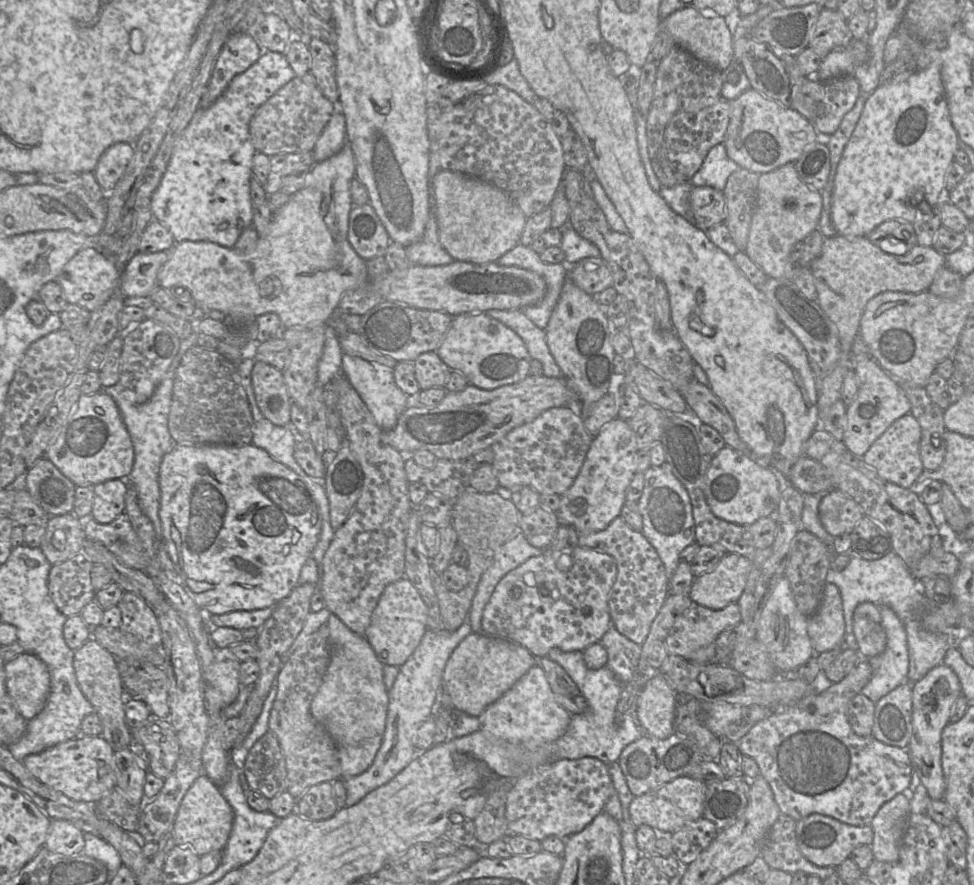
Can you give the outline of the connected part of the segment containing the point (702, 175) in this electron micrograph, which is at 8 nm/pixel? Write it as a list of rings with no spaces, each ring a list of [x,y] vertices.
[[[717,144],[709,150],[690,182],[694,186],[711,186],[723,191],[729,176],[740,168],[742,167],[728,156],[724,144]]]

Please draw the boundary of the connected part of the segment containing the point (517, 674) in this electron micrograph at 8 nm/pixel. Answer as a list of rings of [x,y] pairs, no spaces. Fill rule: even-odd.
[[[473,632],[452,652],[443,673],[443,684],[454,709],[478,717],[537,662],[538,658],[513,641]]]

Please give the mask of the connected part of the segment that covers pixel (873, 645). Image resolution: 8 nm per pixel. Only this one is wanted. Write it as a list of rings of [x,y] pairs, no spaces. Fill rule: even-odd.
[[[862,602],[856,607],[853,614],[853,632],[860,657],[869,659],[883,653],[887,637],[878,605]]]

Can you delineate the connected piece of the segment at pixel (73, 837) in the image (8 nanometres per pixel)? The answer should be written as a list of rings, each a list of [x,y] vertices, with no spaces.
[[[51,819],[45,847],[53,853],[72,856],[82,853],[84,832],[69,821]]]

